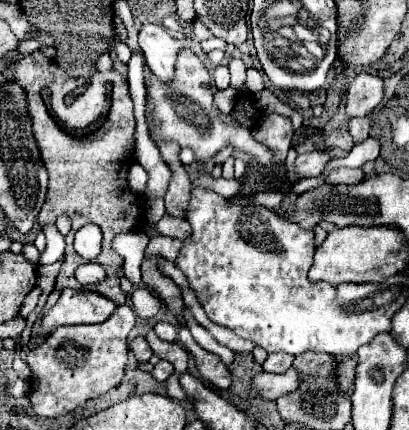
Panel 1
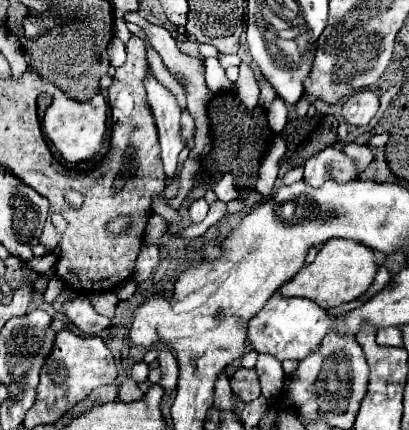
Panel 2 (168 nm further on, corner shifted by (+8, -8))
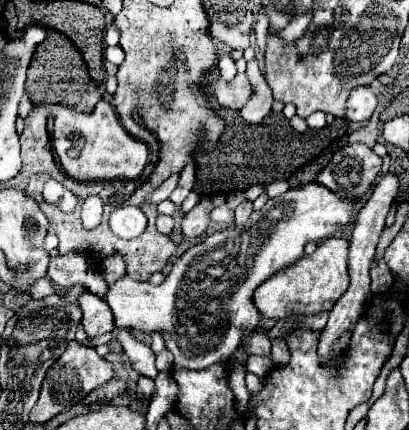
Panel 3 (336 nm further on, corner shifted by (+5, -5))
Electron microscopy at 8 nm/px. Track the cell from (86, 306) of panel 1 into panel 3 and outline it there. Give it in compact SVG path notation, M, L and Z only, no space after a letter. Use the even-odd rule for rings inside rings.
M87 291L79 299L79 307L83 311L81 323L83 323L85 333L89 337L103 335L103 333L109 333L113 329L113 313L101 297Z

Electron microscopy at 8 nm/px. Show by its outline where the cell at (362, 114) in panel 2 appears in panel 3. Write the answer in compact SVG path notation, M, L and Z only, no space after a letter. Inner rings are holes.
M369 87L355 89L347 101L347 119L349 121L367 121L377 107L377 97Z

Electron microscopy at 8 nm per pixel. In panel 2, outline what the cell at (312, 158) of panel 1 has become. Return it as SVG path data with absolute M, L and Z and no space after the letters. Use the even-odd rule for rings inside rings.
M324 148L316 156L306 162L304 168L304 182L310 186L322 186L326 180L336 180L340 184L352 182L360 176L358 166L352 158L348 158L340 148Z

